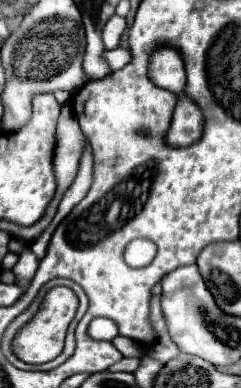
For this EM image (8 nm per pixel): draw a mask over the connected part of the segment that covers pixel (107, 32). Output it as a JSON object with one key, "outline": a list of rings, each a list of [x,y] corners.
{"outline":[[[111,16],[103,28],[103,44],[107,50],[111,48],[117,48],[119,46],[119,40],[121,40],[121,34],[125,30],[125,18],[121,16]]]}

